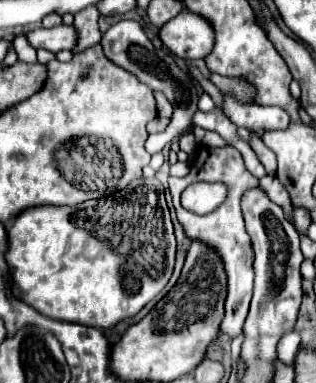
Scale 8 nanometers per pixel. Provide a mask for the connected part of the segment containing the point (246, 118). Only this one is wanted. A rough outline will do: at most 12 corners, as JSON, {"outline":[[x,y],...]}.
{"outline":[[223,94],[221,112],[249,132],[281,130],[289,124],[285,110],[241,104]]}

